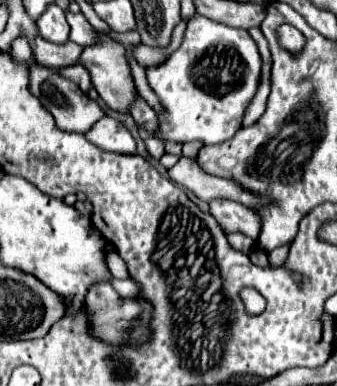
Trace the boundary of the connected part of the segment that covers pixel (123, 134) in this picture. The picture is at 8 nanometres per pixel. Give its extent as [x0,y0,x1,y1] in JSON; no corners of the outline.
[86,115,136,155]

